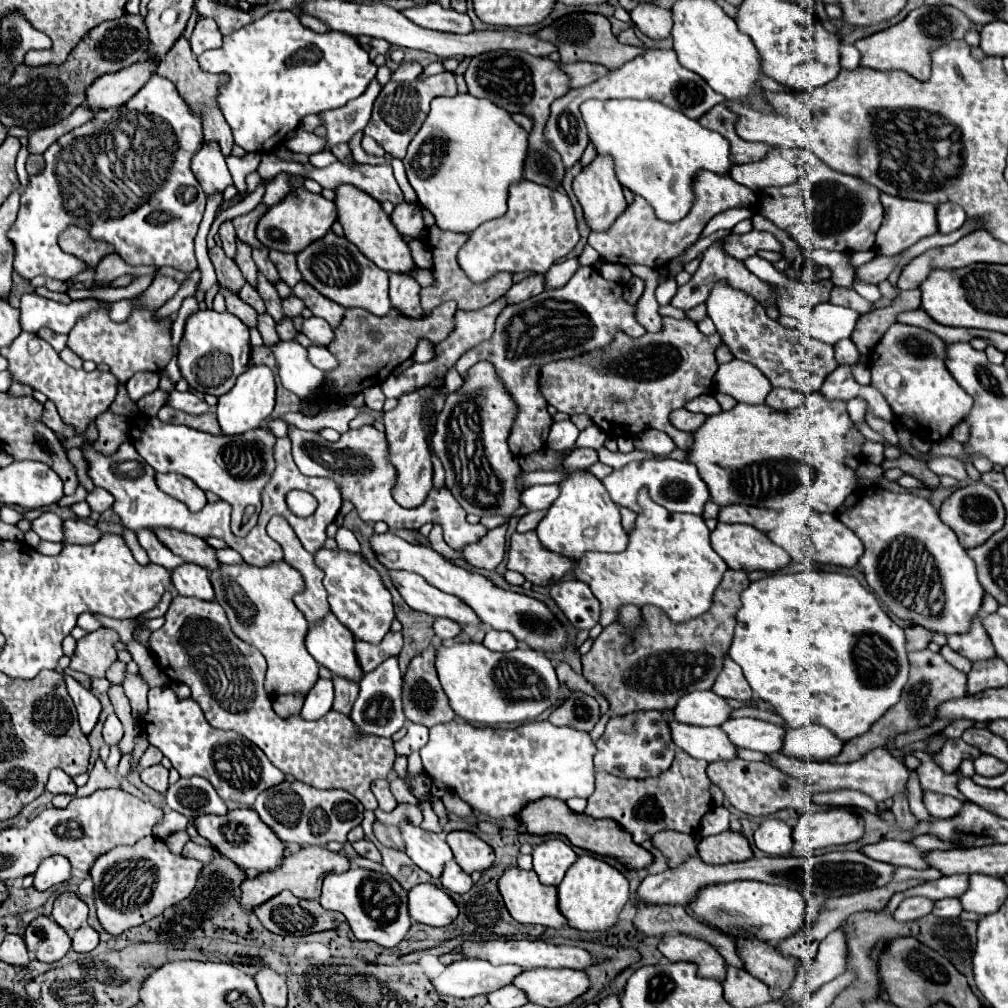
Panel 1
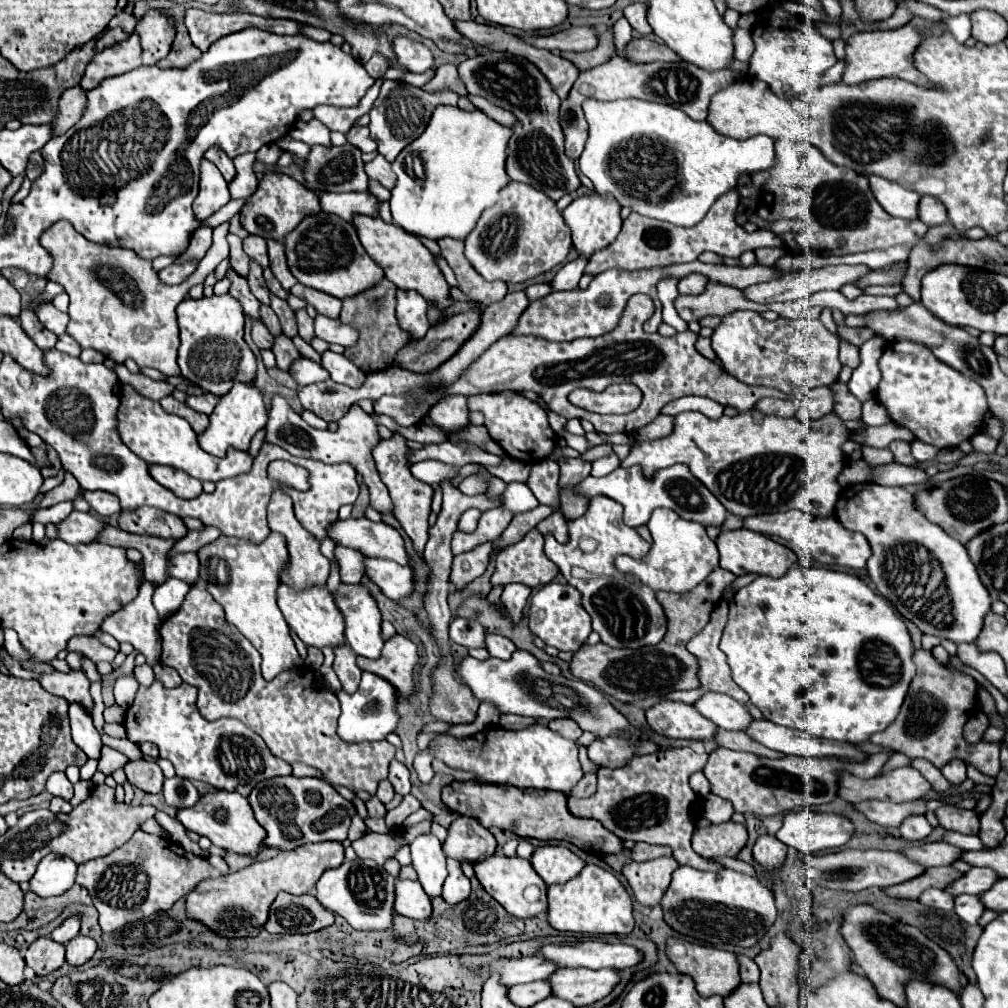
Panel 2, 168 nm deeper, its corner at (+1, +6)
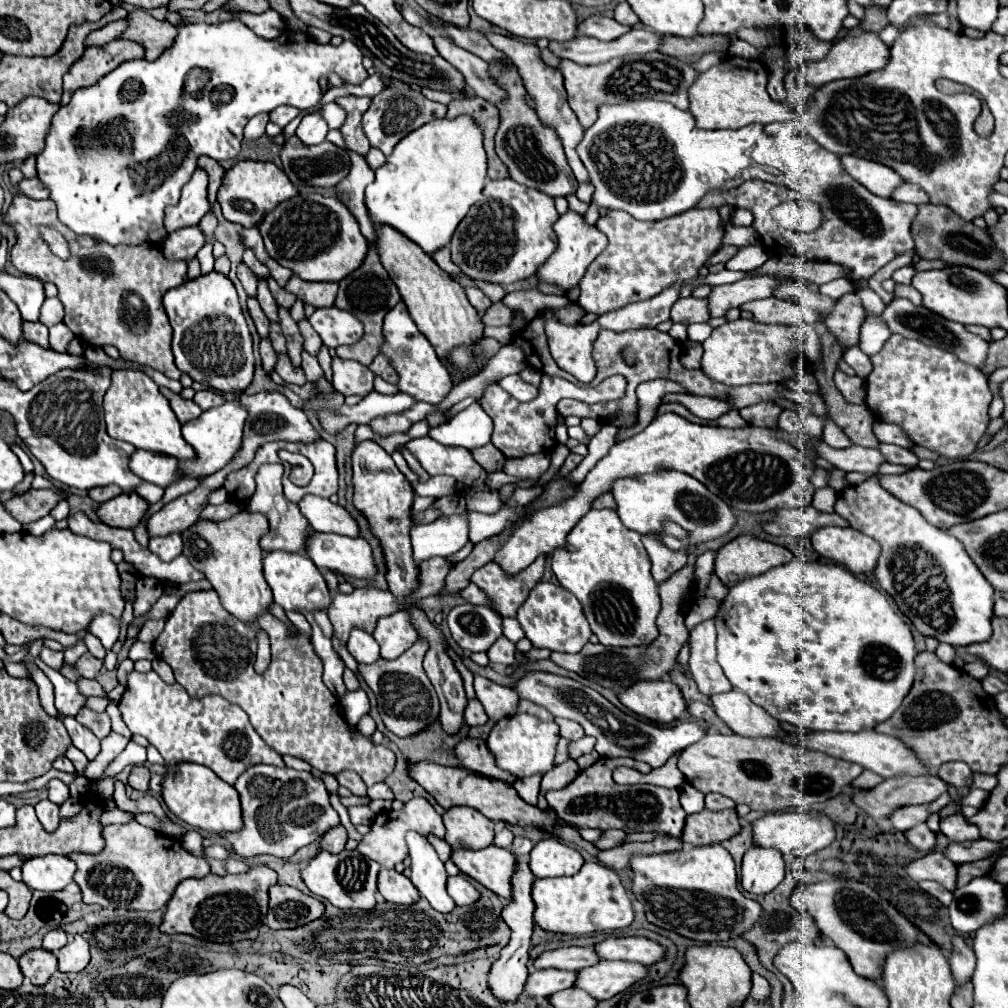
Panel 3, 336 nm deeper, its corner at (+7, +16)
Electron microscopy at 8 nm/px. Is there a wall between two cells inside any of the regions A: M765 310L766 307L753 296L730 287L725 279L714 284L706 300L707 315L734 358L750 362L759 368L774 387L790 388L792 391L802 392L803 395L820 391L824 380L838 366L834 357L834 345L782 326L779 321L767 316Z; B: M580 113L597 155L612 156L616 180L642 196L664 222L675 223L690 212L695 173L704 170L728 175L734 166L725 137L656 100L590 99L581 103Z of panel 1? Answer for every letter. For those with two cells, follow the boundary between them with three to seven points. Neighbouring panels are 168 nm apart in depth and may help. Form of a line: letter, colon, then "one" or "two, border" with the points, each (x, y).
A: one
B: one

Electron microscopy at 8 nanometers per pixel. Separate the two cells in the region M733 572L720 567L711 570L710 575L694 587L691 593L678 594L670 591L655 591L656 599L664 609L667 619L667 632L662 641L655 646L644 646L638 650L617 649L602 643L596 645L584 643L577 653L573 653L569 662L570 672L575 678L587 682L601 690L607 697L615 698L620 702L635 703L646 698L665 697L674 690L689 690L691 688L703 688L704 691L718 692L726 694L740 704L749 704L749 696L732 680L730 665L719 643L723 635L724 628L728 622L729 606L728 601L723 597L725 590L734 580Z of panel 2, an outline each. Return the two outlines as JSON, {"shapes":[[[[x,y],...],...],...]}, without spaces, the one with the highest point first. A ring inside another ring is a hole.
{"shapes":[[[[717,567],[691,593],[655,591],[656,599],[664,609],[667,619],[666,635],[658,645],[630,650],[612,648],[601,641],[593,646],[584,643],[577,653],[573,653],[569,662],[571,674],[601,690],[605,696],[625,703],[635,703],[646,698],[662,699],[674,690],[701,688],[698,681],[698,661],[688,652],[686,645],[709,622],[715,606],[724,597],[723,590],[735,579],[733,572]]],[[[723,598],[719,600],[718,605],[715,606],[712,615],[710,615],[709,622],[706,623],[706,626],[704,626],[700,633],[696,634],[696,636],[692,637],[692,639],[687,642],[686,648],[698,661],[698,681],[700,682],[700,687],[702,687],[704,691],[726,694],[734,698],[734,701],[740,704],[749,704],[748,694],[732,680],[730,665],[728,665],[726,656],[719,648],[724,628],[728,622],[728,613],[728,601]]]]}

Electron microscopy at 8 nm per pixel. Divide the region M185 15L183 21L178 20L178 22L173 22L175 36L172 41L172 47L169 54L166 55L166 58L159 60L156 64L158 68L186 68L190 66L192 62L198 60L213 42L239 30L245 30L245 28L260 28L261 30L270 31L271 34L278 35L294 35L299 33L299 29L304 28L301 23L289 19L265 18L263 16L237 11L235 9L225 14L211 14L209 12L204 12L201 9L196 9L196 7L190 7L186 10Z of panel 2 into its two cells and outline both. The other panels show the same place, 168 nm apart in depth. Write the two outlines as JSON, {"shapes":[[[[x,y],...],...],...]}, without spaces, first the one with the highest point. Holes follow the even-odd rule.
{"shapes":[[[[190,7],[185,15],[183,21],[192,44],[202,53],[206,52],[219,38],[245,28],[260,28],[278,35],[294,35],[299,33],[299,29],[304,28],[301,23],[289,19],[265,18],[235,9],[225,14],[211,14],[196,7]]],[[[178,20],[173,22],[175,30],[172,47],[166,58],[159,60],[156,66],[162,69],[170,68],[186,68],[192,62],[198,60],[202,56],[202,51],[192,44],[191,38],[188,35],[188,30],[184,25],[184,21]]]]}

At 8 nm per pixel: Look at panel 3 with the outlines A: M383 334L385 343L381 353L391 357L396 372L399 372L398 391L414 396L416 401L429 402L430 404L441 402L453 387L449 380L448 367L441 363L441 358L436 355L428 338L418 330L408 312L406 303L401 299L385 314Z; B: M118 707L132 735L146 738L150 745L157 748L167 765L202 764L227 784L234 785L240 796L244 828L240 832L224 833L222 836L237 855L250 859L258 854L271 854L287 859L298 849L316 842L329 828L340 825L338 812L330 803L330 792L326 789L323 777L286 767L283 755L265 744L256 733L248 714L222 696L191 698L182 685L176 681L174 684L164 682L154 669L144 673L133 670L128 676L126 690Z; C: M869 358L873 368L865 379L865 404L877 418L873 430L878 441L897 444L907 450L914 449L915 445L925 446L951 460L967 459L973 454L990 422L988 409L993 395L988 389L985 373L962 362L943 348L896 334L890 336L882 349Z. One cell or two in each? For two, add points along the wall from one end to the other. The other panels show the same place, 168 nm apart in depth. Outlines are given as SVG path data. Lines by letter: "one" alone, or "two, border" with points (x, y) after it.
A: one
B: two, border (284, 765), (251, 765), (235, 780), (234, 784)
C: two, border (877, 421), (895, 423), (915, 444)

